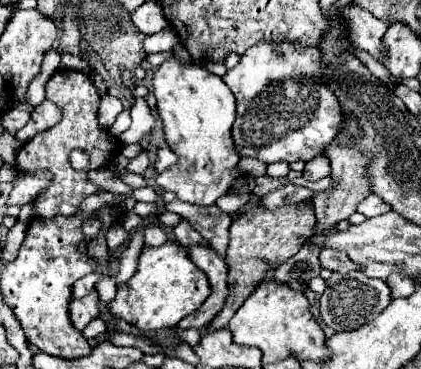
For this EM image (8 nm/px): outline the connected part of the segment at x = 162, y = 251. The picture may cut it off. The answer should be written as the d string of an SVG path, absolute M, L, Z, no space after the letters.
M167 240L163 246L157 248L143 246L137 272L131 280L117 288L117 296L107 304L107 308L115 318L137 326L143 332L161 330L173 328L181 318L193 314L205 302L209 292L211 290L207 276L191 262L187 250L181 244Z

